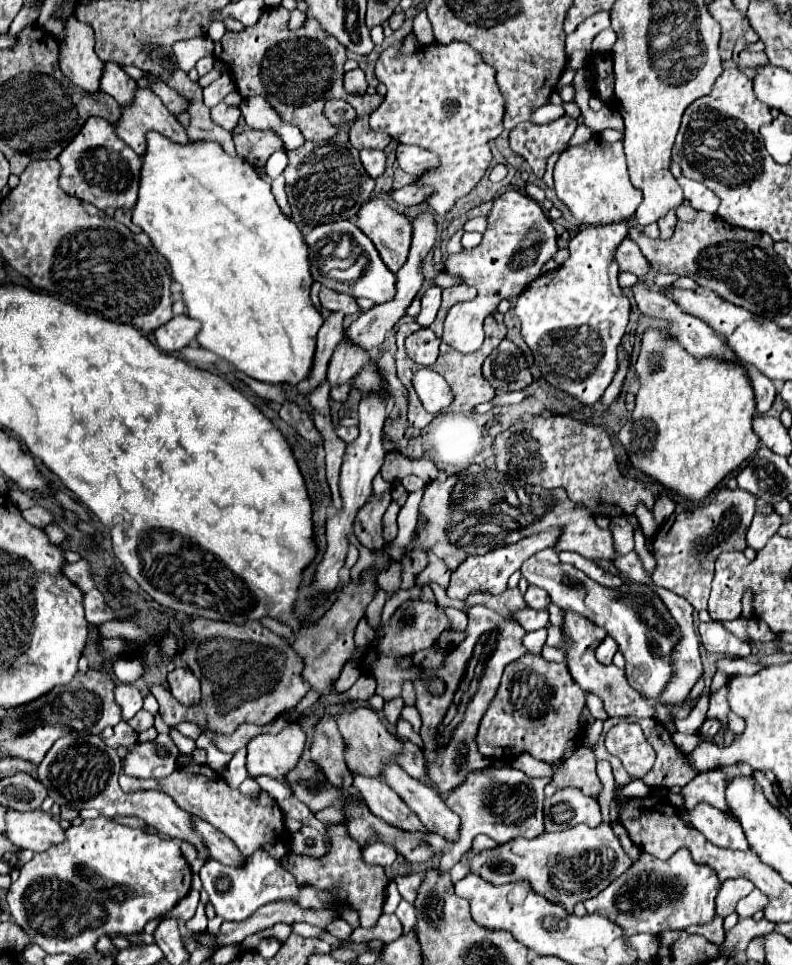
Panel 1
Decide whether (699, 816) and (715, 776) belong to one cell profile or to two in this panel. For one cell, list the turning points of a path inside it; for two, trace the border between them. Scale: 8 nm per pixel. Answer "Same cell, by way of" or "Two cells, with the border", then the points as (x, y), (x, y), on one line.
Two cells, with the border (686, 808), (692, 809), (699, 802), (705, 801), (716, 809), (729, 812)

